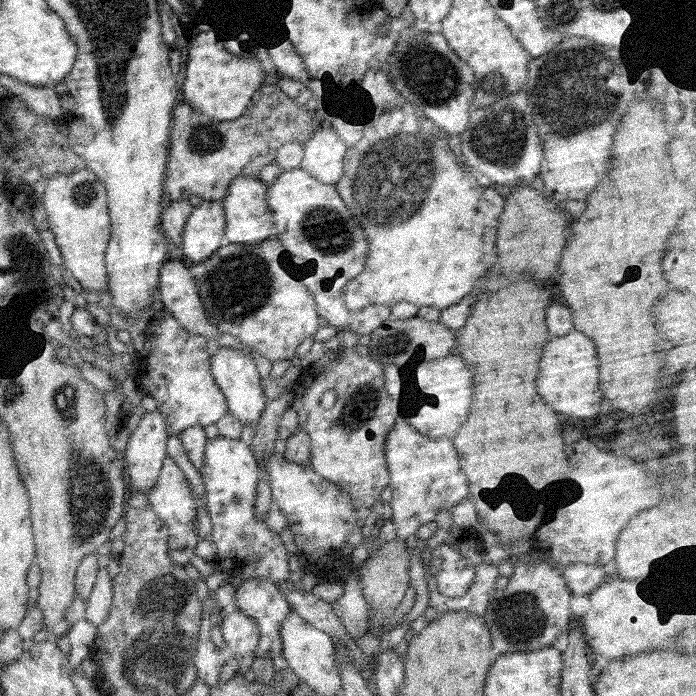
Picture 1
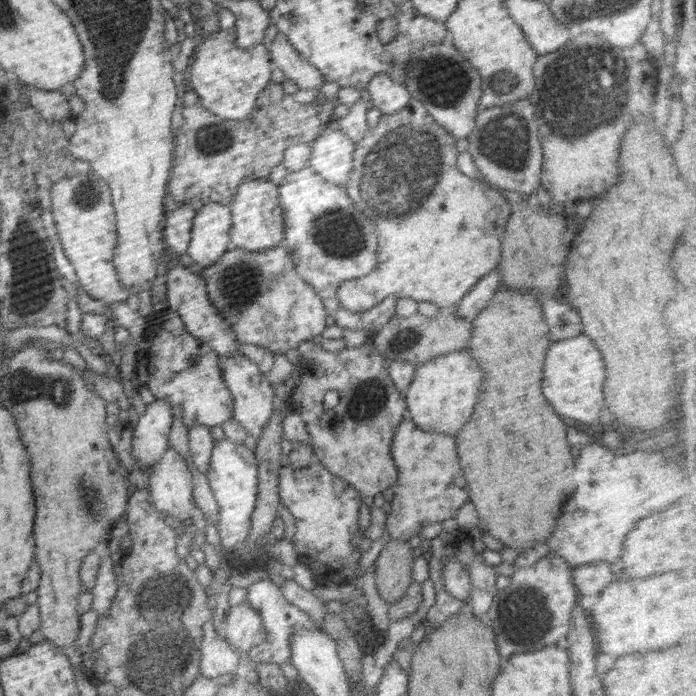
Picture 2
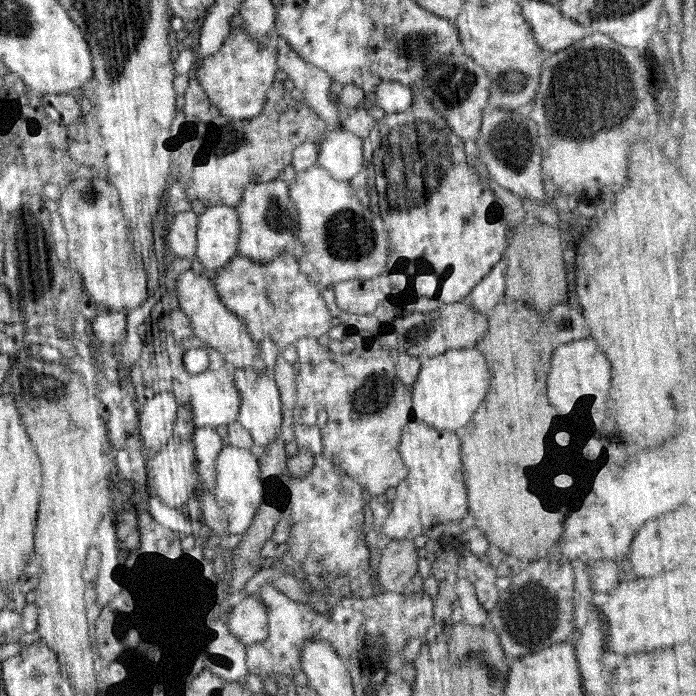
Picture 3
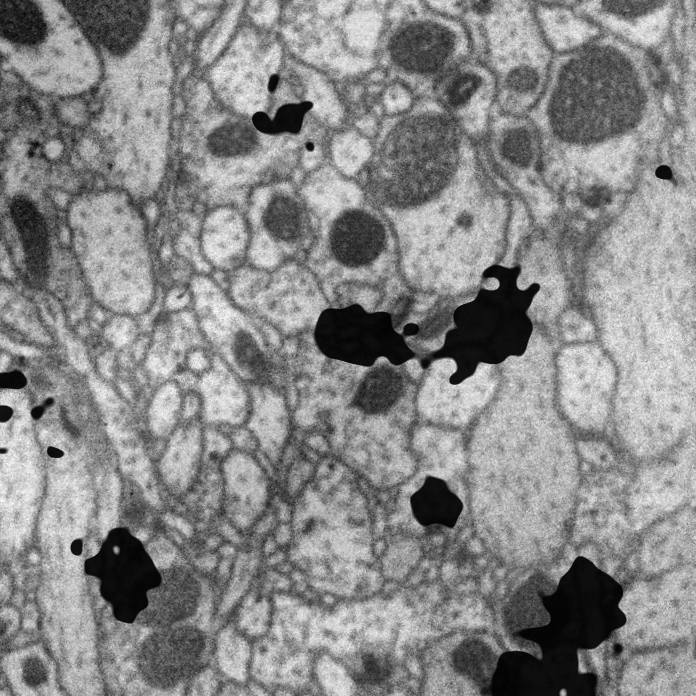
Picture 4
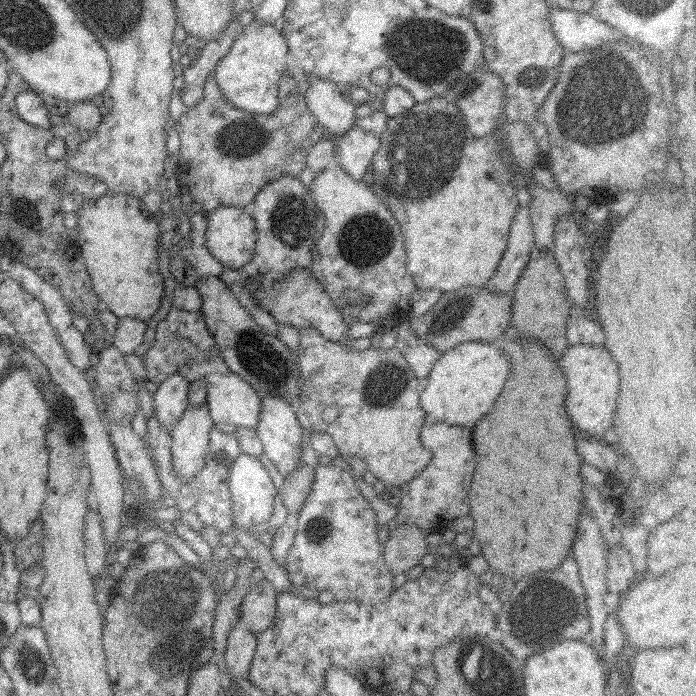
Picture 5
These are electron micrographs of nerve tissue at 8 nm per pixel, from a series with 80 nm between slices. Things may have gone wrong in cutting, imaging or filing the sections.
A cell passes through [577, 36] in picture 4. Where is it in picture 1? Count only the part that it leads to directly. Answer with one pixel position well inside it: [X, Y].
[520, 14]

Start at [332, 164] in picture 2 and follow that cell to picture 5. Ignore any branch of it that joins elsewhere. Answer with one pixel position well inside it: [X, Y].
[355, 149]

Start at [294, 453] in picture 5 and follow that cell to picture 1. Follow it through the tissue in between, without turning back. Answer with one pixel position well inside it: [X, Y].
[235, 373]

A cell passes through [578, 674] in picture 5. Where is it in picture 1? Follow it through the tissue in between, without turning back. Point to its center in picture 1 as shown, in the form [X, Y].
[522, 690]

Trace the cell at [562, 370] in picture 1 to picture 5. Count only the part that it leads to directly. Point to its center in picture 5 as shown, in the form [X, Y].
[592, 396]

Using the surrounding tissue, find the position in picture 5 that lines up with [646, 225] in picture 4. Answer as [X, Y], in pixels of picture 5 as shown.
[646, 225]

